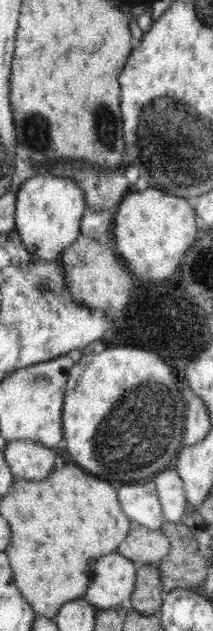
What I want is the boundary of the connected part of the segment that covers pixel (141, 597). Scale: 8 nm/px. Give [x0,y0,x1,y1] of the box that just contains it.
[129,565,163,615]

